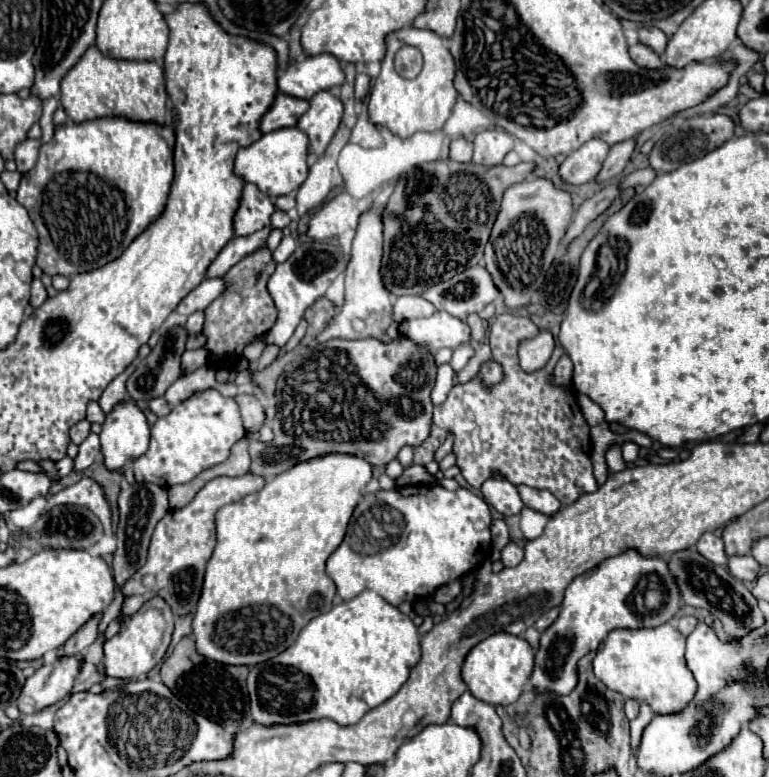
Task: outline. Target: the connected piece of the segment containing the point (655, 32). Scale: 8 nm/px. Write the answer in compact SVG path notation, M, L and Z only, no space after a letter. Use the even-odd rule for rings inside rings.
M641 27L637 29L637 35L639 35L639 43L651 47L657 55L661 55L665 51L665 45L667 45L667 37L661 29L657 27Z

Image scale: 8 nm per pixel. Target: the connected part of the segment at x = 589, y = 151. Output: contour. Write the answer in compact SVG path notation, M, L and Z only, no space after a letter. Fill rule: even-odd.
M591 139L577 151L573 151L559 167L561 181L569 185L583 185L587 181L593 181L599 173L599 167L603 165L603 159L607 157L609 145L601 139Z

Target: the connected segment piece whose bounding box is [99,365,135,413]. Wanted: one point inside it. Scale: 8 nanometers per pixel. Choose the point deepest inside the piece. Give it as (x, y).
(115, 393)

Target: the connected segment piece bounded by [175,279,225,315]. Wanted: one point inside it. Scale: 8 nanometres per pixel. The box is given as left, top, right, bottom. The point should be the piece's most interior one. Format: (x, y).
(209, 289)

